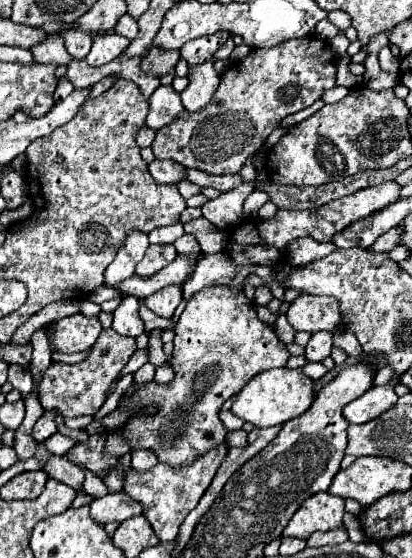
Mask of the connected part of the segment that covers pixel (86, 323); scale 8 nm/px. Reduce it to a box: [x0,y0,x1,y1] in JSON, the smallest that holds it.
[45,314,103,354]

